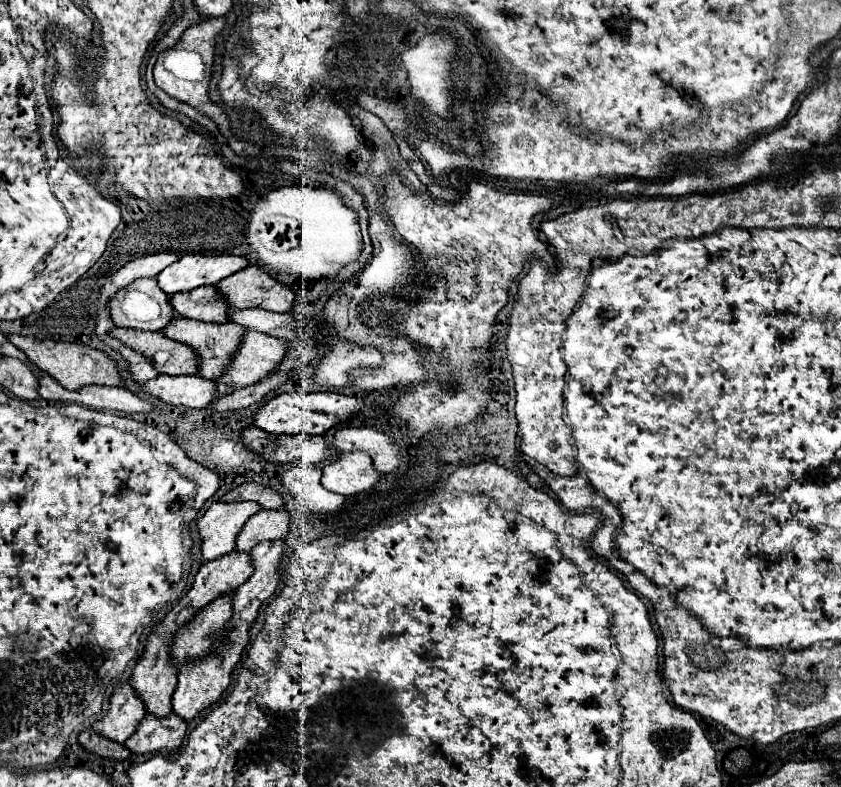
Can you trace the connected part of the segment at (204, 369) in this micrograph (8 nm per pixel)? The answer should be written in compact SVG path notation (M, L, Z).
M175 317L169 321L169 325L161 331L167 339L179 341L183 345L189 345L197 355L197 375L203 379L215 379L225 371L225 365L229 365L229 357L241 343L241 337L245 329L233 323L203 323L203 321L189 321L185 317Z

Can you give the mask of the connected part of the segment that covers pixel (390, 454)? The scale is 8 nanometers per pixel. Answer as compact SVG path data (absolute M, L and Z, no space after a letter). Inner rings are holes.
M343 427L335 431L335 447L339 451L361 449L373 459L373 467L379 473L389 473L399 467L399 447L389 441L387 435L369 427Z

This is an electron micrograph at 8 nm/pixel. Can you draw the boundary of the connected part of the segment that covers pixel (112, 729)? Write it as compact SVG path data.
M121 683L111 695L107 715L97 719L93 723L93 729L105 733L107 737L113 737L113 741L125 743L133 735L133 729L137 727L137 721L141 721L143 715L145 705L137 691L129 683Z

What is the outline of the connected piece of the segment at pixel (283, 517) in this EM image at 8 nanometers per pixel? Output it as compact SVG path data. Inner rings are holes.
M259 511L247 519L241 533L235 539L235 551L245 553L251 551L261 541L283 539L289 531L289 513L279 511Z

